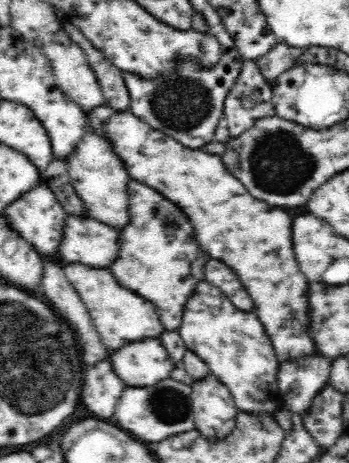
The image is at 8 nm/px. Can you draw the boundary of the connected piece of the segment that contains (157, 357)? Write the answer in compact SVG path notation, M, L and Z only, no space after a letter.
M159 339L129 343L111 353L111 365L129 387L155 385L170 377L173 363Z

